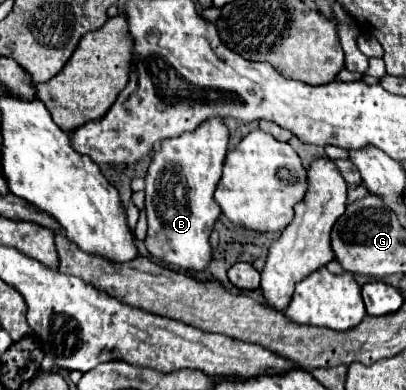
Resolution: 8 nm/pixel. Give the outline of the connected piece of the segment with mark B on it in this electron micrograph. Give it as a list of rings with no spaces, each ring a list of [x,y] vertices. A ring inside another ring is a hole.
[[[210,119],[196,127],[196,131],[166,139],[156,147],[146,175],[148,233],[144,243],[152,257],[190,271],[204,271],[210,265],[210,233],[220,215],[220,207],[214,201],[214,189],[222,175],[226,145],[228,129],[224,121]]]

